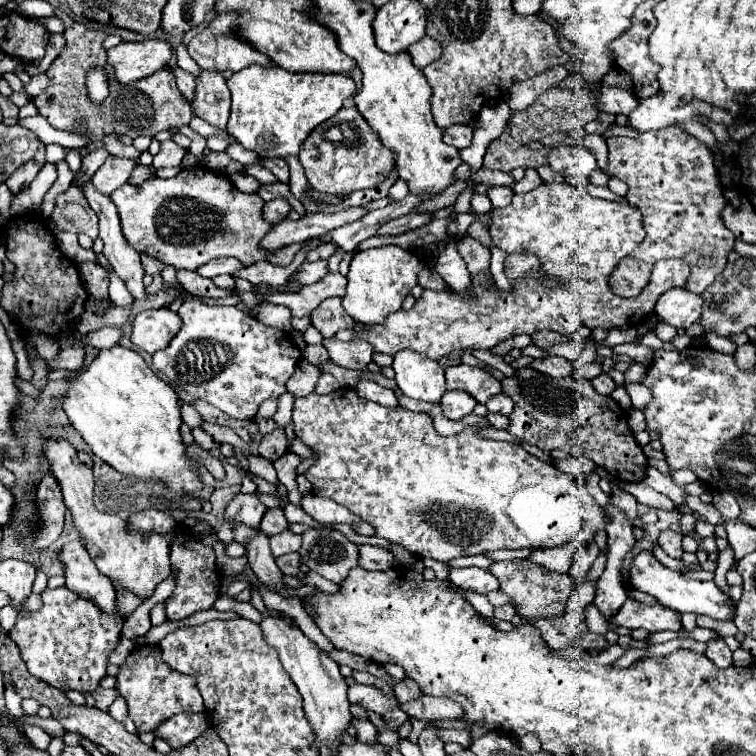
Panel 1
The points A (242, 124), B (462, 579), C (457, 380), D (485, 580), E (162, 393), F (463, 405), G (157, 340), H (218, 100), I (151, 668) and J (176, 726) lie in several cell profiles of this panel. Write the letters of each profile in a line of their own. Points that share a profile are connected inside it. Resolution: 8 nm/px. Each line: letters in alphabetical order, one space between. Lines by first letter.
A
B D
C
E
F
G
H
I
J

